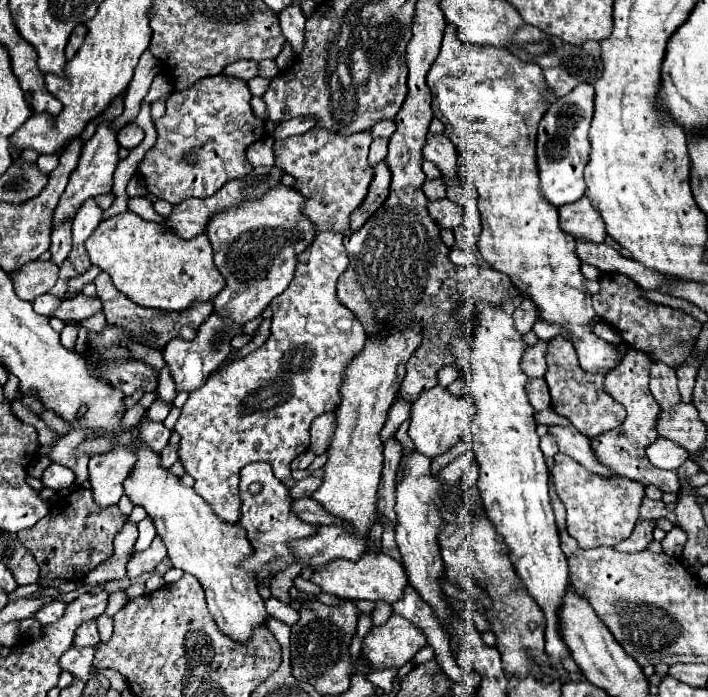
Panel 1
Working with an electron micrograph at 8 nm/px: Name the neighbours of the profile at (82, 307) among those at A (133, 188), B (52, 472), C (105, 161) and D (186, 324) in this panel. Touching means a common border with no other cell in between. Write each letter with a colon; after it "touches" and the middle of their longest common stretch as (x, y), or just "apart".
A: apart
B: apart
C: apart
D: touches (100, 300)

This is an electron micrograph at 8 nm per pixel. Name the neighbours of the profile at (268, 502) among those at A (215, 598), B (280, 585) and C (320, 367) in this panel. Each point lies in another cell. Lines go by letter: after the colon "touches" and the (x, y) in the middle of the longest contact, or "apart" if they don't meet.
A: touches (252, 550)
B: touches (284, 569)
C: touches (239, 482)

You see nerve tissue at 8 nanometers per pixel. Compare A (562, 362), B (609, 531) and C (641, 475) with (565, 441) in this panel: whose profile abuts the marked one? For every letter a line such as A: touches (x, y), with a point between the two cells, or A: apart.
A: touches (580, 431)
B: touches (583, 466)
C: touches (600, 459)

